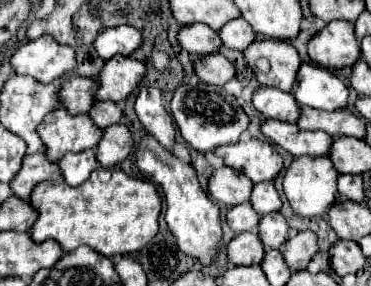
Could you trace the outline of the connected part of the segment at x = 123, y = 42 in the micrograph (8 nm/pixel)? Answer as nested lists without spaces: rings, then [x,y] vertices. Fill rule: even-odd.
[[[121,25],[121,27],[111,27],[105,29],[97,39],[95,39],[95,51],[99,53],[101,59],[111,59],[113,55],[131,55],[135,49],[143,45],[143,35],[139,29],[131,25]]]

